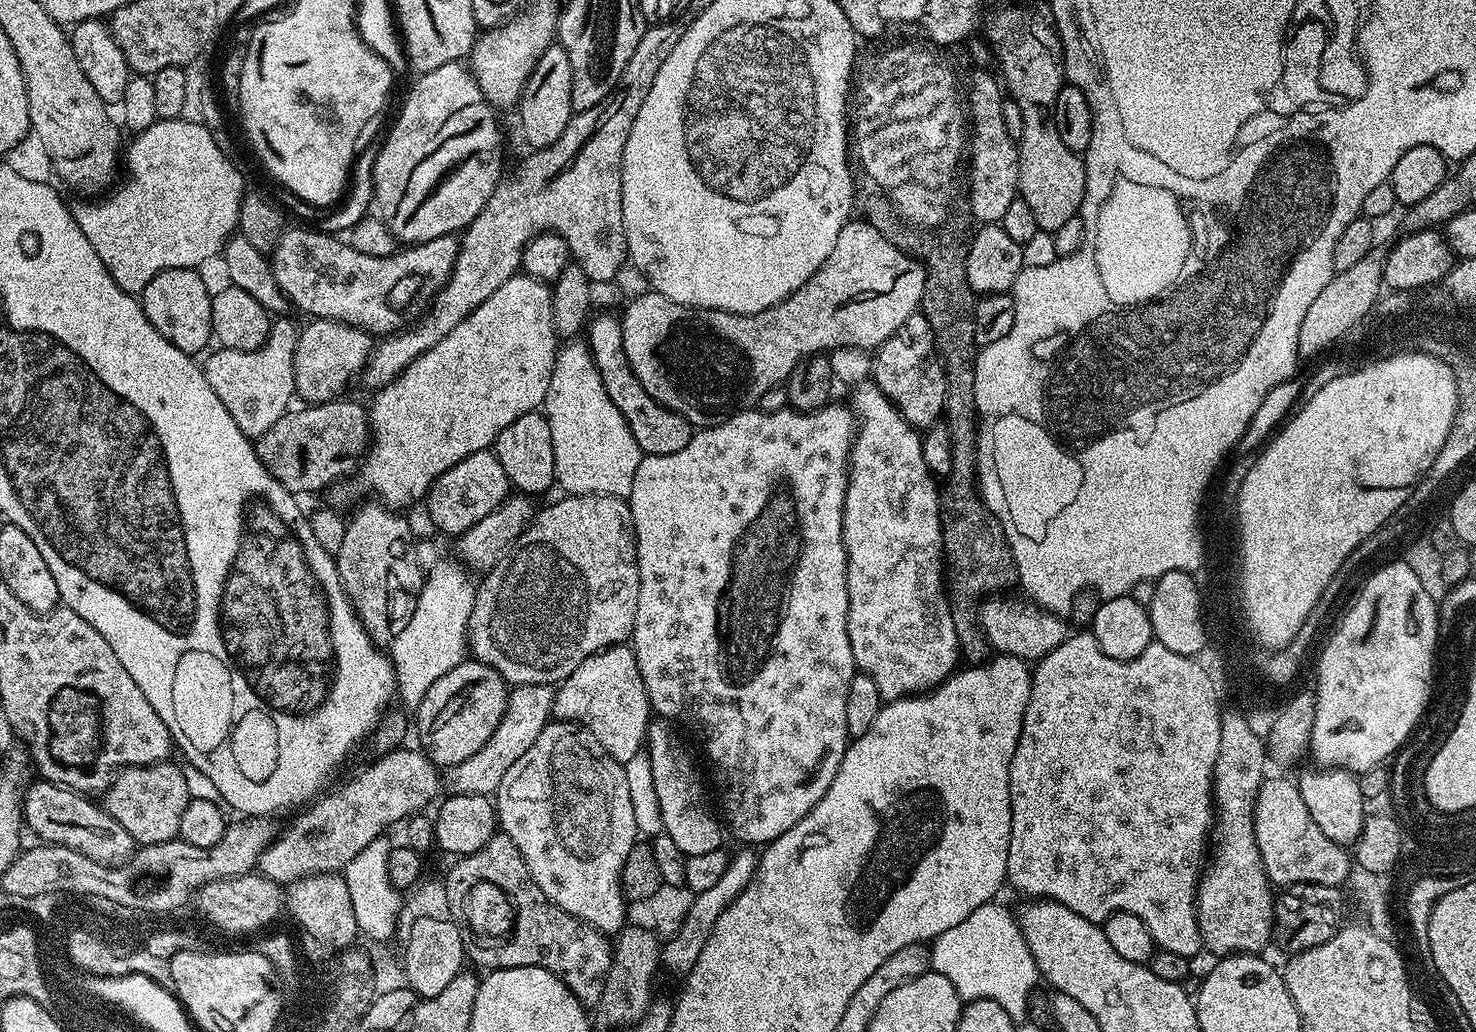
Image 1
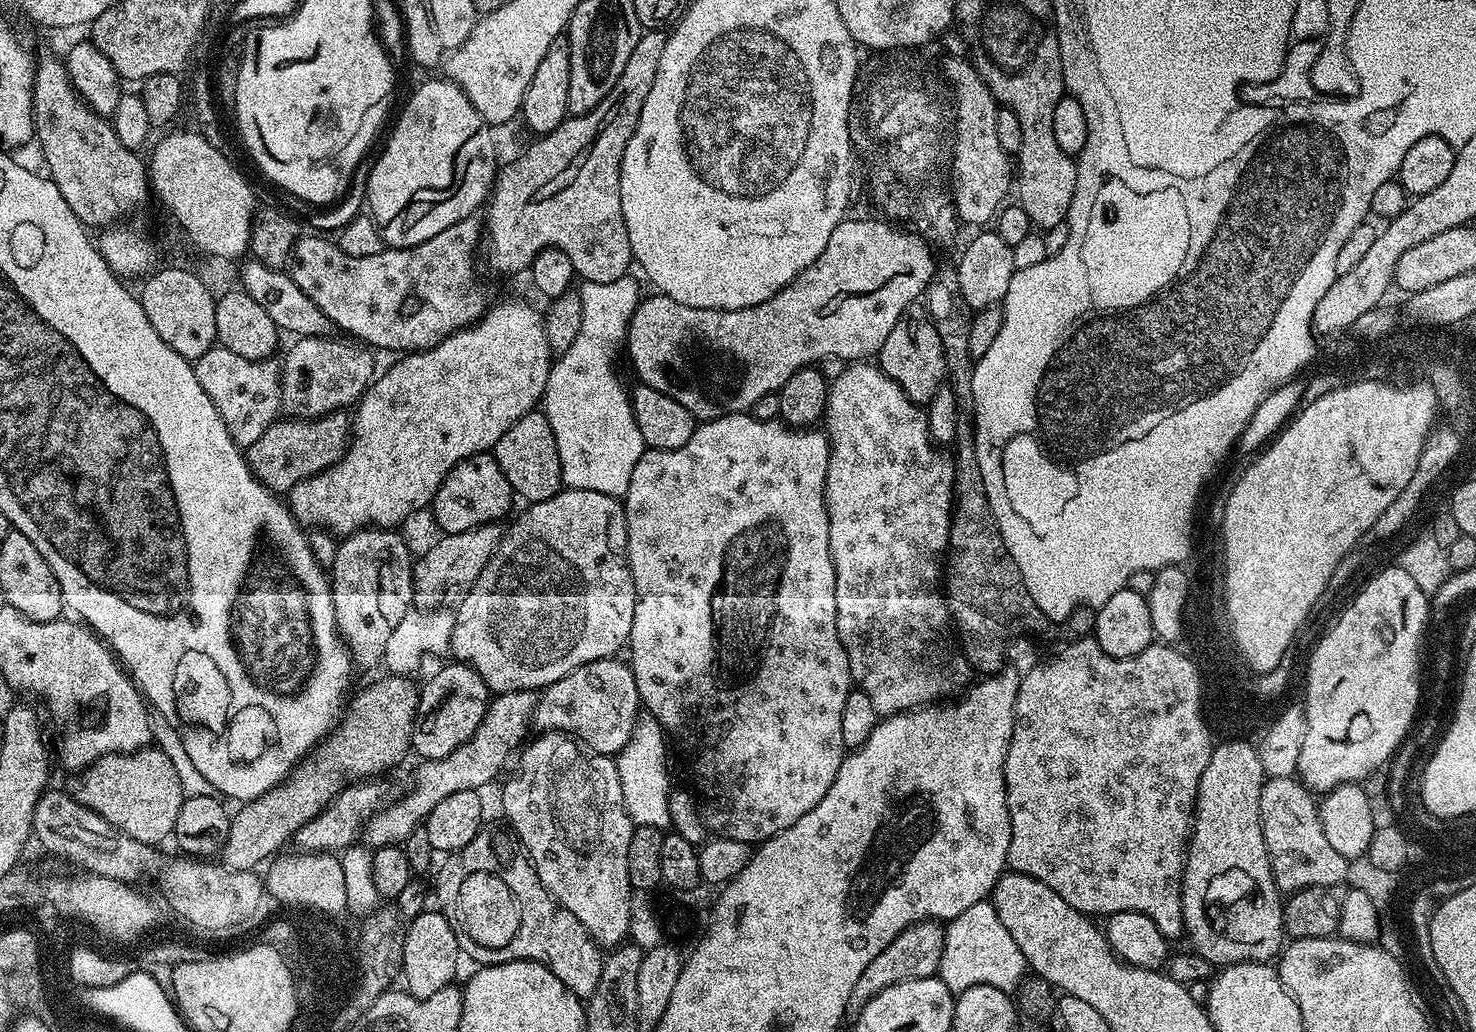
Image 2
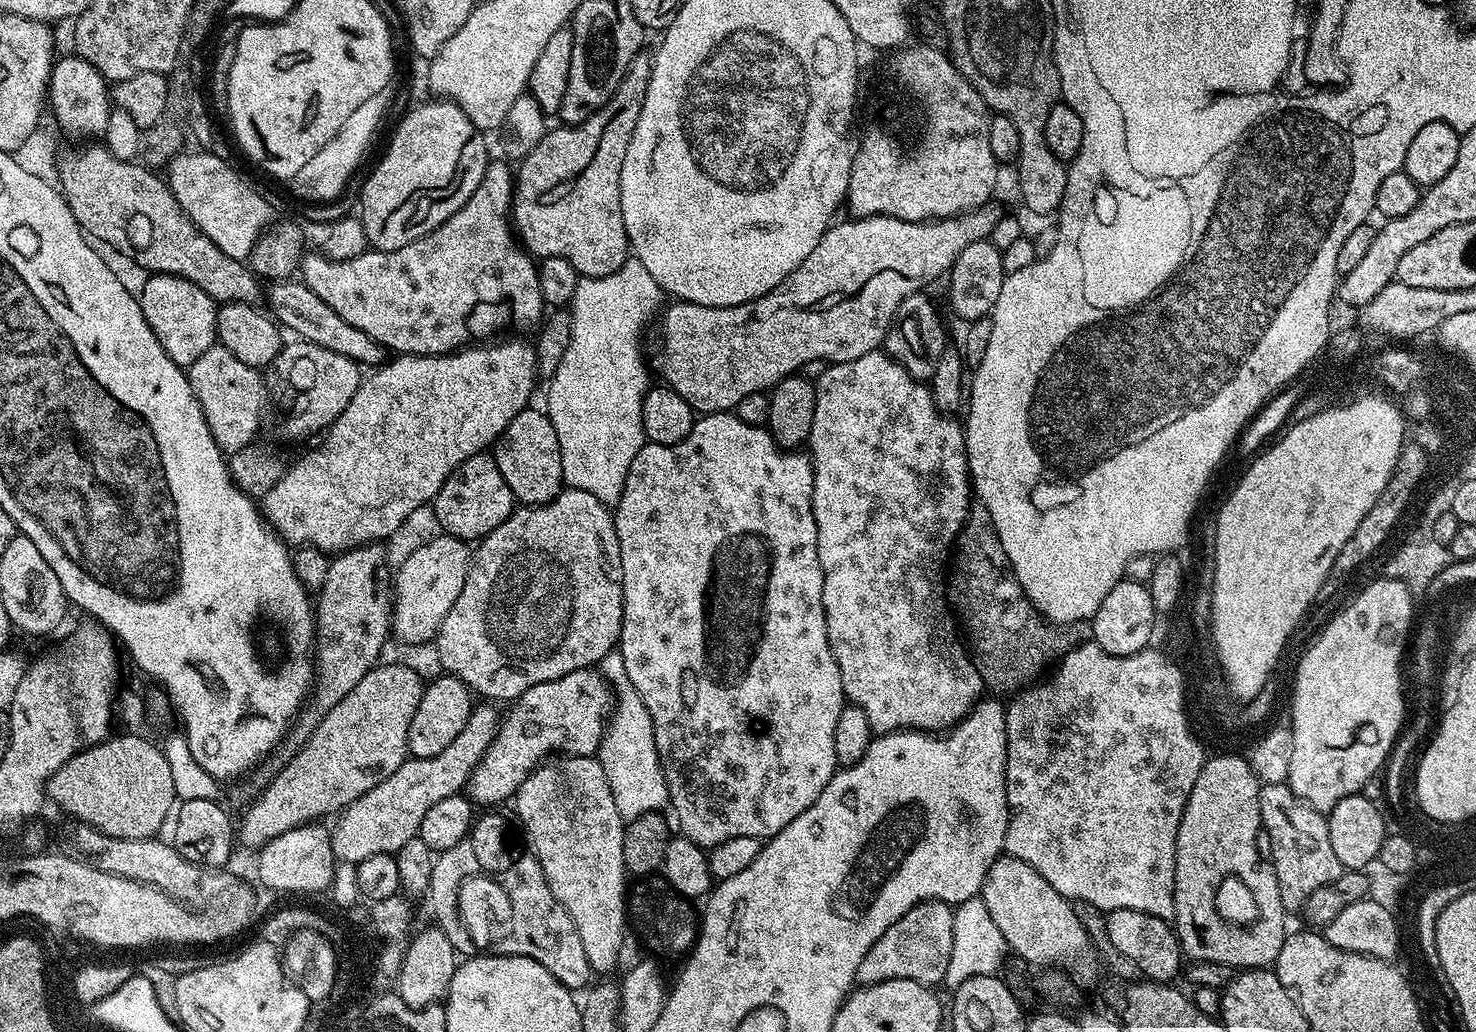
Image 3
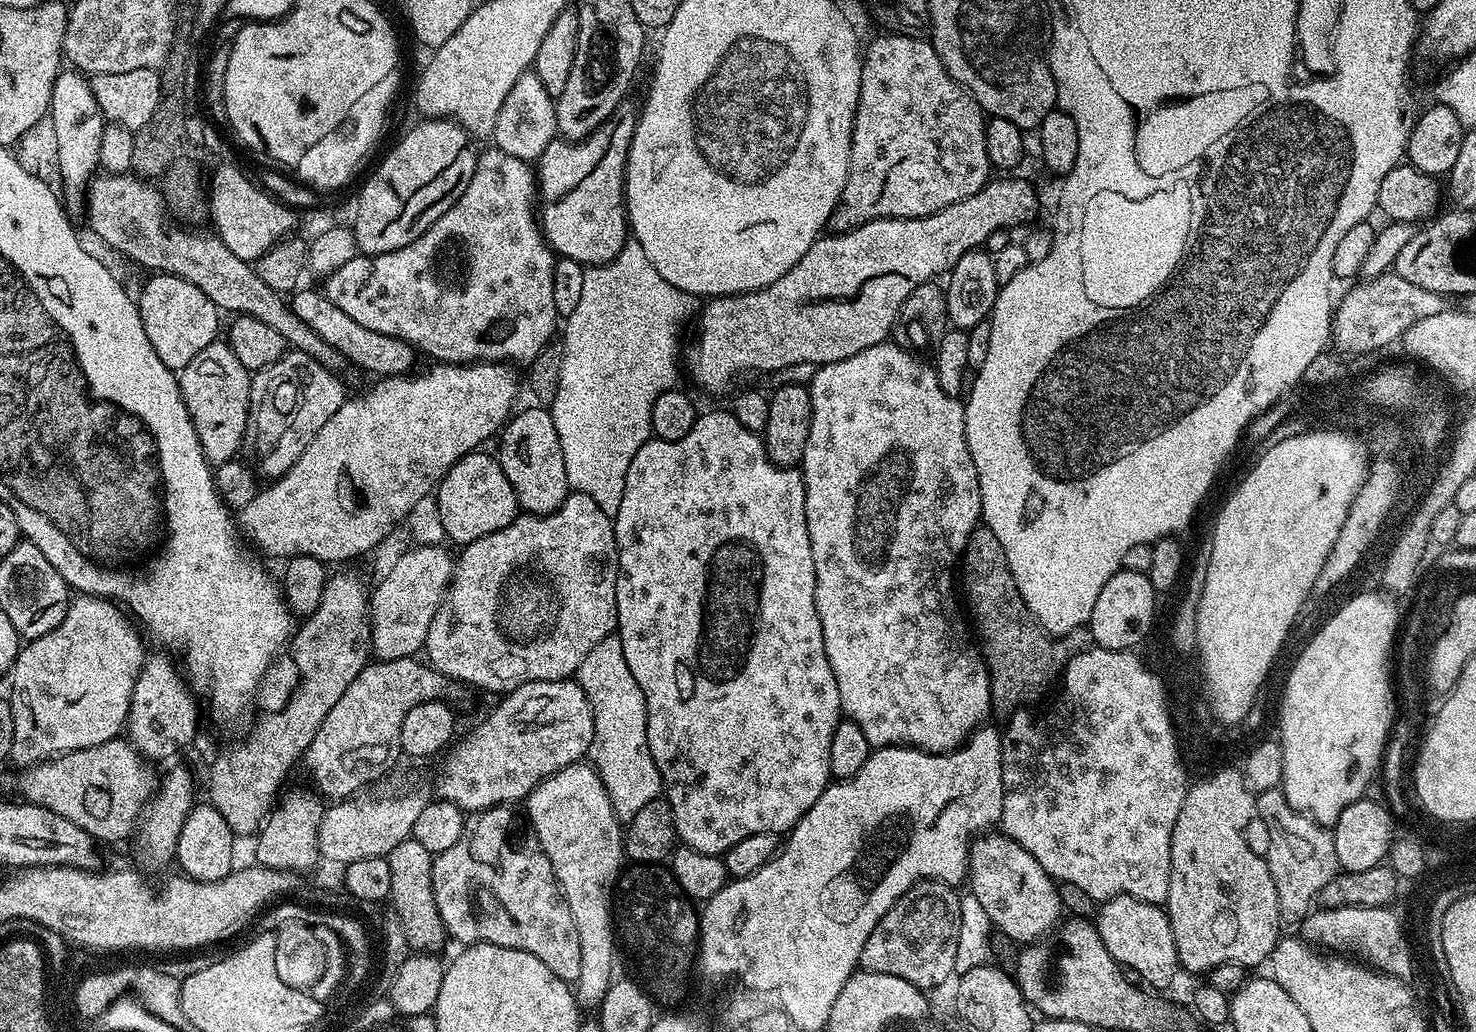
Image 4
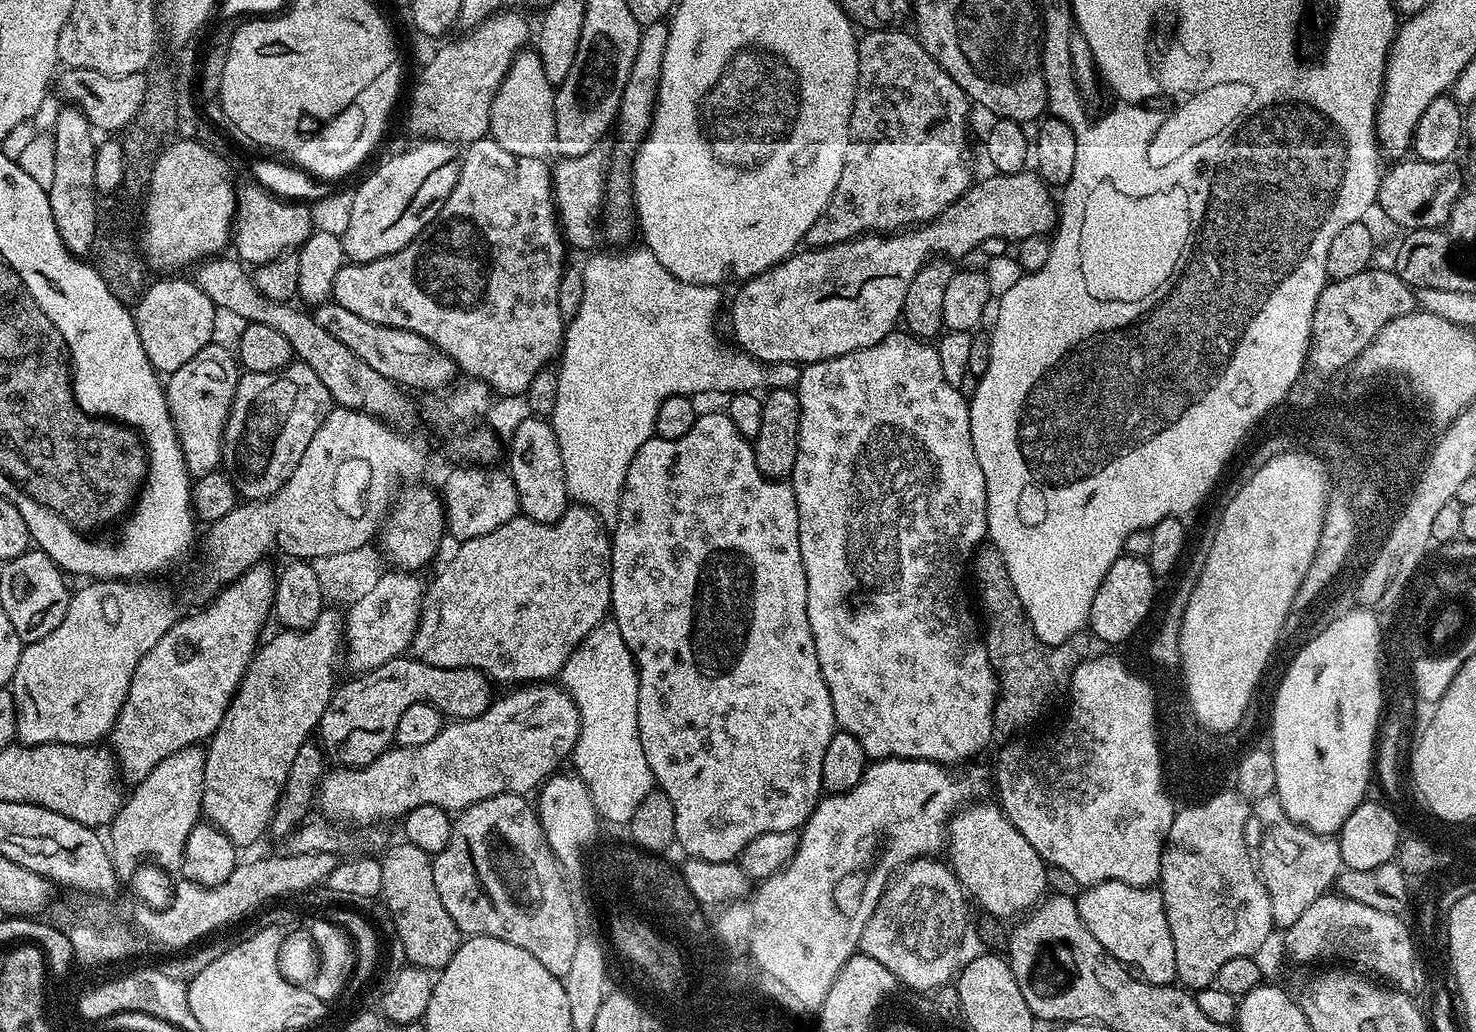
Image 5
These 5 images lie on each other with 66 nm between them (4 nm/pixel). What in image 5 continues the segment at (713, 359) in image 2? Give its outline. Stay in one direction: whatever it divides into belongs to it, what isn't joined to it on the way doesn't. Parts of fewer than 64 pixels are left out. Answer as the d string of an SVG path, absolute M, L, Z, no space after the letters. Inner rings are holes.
M1025 170L1023 172L1015 172L1009 176L1001 176L999 174L988 174L985 180L977 179L975 183L969 187L967 192L963 192L956 201L952 203L944 211L943 214L936 217L935 220L928 221L927 224L913 226L907 230L893 232L891 234L865 234L857 236L855 240L850 240L846 244L829 244L827 246L816 246L812 252L797 251L788 257L781 264L775 264L770 270L766 270L762 274L745 280L739 285L740 288L736 292L736 297L732 300L732 313L729 314L728 320L732 323L732 336L736 339L736 344L741 353L747 354L754 360L759 360L765 364L813 364L819 360L829 360L830 358L838 358L842 354L850 354L854 350L862 350L874 346L878 342L882 342L887 336L893 335L892 328L901 319L904 311L904 299L906 298L906 290L910 286L910 282L915 278L917 270L929 260L939 257L943 254L948 258L957 258L956 256L964 256L967 252L976 252L980 247L980 243L986 238L1002 238L1009 242L1019 242L1026 238L1034 238L1035 236L1047 237L1049 233L1056 227L1058 219L1058 204L1054 199L1053 193L1050 191L1049 185L1045 184L1035 171Z

